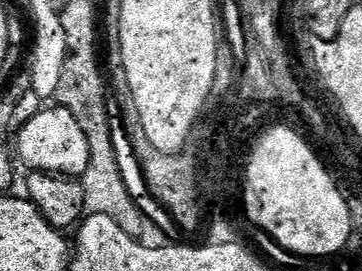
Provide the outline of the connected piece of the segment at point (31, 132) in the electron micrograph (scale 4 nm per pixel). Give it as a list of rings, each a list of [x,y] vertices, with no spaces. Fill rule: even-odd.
[[[57,104],[50,105],[47,105],[36,116],[32,116],[32,120],[25,122],[17,131],[17,157],[20,162],[20,157],[22,157],[23,164],[27,166],[26,170],[30,172],[42,171],[45,174],[81,176],[86,173],[90,159],[88,136],[84,136],[76,116],[72,116],[68,108]]]

